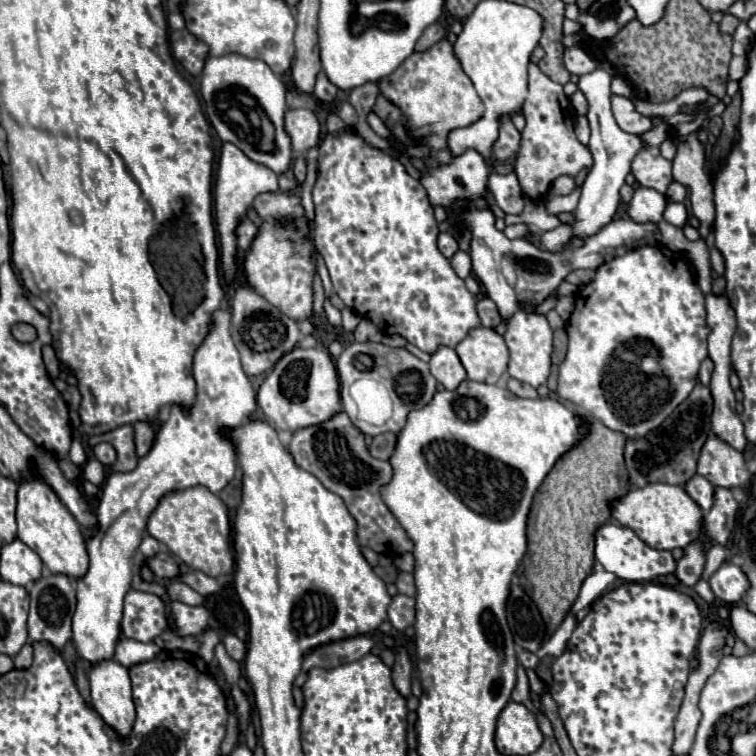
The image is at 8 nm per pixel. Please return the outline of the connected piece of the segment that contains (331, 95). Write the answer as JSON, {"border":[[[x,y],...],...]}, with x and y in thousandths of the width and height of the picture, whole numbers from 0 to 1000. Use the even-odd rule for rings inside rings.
{"border":[[[425,97],[419,102],[419,112],[417,112],[417,128],[427,136],[440,136],[446,128],[446,115],[440,115],[440,110],[435,110],[435,104]]]}

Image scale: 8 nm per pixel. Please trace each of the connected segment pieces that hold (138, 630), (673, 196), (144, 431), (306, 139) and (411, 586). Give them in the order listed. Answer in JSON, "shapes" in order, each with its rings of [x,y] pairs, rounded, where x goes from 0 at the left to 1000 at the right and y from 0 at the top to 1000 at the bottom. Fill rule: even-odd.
{"shapes":[[[[173,779],[165,790],[160,835],[171,845],[202,848],[221,829],[218,800],[208,787]]],[[[890,239],[890,242],[885,245],[885,250],[882,250],[880,258],[882,258],[885,266],[890,266],[890,269],[901,269],[901,266],[906,263],[906,258],[909,258],[909,250],[906,250],[901,242]]],[[[181,557],[181,560],[176,560],[176,565],[179,565],[181,604],[189,604],[189,602],[197,597],[197,591],[202,589],[205,573],[202,573],[202,567],[197,565],[197,560],[192,560],[192,557]]],[[[382,144],[377,149],[377,171],[388,187],[388,200],[393,205],[419,194],[425,189],[425,165],[414,147],[409,144]]],[[[528,758],[528,766],[525,766],[525,782],[530,787],[538,787],[538,790],[549,790],[552,787],[552,776],[549,776],[549,766],[544,758]]]]}

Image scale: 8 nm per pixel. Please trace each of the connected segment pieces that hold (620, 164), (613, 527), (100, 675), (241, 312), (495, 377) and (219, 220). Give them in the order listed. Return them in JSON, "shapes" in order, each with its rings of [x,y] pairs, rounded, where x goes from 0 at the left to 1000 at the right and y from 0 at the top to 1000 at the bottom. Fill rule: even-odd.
{"shapes":[[[[787,91],[784,97],[774,97],[766,104],[766,118],[774,126],[776,136],[779,136],[779,147],[776,147],[776,157],[782,165],[782,187],[779,187],[779,200],[784,205],[784,221],[769,247],[769,263],[763,276],[758,279],[758,295],[745,295],[737,303],[721,306],[716,311],[716,324],[721,332],[726,335],[742,335],[747,329],[755,327],[755,319],[761,313],[766,316],[776,316],[787,308],[792,308],[800,298],[806,298],[811,292],[811,284],[819,274],[819,250],[827,245],[827,237],[832,231],[832,218],[835,210],[843,205],[843,200],[848,197],[848,184],[845,179],[835,179],[819,171],[819,165],[811,157],[808,149],[808,99],[798,97],[798,91]]],[[[806,689],[800,694],[795,694],[787,705],[787,729],[790,729],[790,742],[808,758],[813,758],[819,766],[827,769],[861,769],[864,763],[872,761],[885,761],[893,758],[893,739],[885,729],[872,729],[858,724],[853,716],[848,716],[843,710],[843,705],[837,700],[829,697],[816,697],[816,692]],[[872,739],[880,739],[880,745],[872,745]]],[[[139,874],[118,885],[123,938],[160,978],[168,978],[179,959],[171,888],[155,874]]],[[[316,380],[311,385],[311,393],[306,398],[306,417],[308,417],[306,419],[308,451],[319,467],[319,480],[329,499],[358,491],[361,483],[377,467],[382,467],[398,446],[393,425],[372,414],[364,403],[358,403],[348,390],[343,390],[332,380]]],[[[631,433],[620,438],[602,464],[618,491],[618,499],[626,504],[657,507],[671,491],[673,462],[655,435]]],[[[298,189],[290,208],[283,245],[283,274],[286,302],[292,313],[292,356],[295,369],[300,377],[308,374],[313,361],[313,300],[319,290],[324,290],[327,279],[335,276],[335,266],[345,255],[366,255],[366,231],[356,226],[353,221],[345,221],[343,216],[335,216],[319,197],[308,194],[306,189]]]]}

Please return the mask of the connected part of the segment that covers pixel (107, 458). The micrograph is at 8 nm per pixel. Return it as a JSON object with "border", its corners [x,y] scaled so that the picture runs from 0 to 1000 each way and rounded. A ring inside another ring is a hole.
{"border":[[[131,586],[131,589],[126,589],[123,599],[126,599],[126,604],[128,604],[139,618],[144,618],[144,615],[152,612],[152,594],[149,594],[149,589],[144,589],[144,586]]]}

